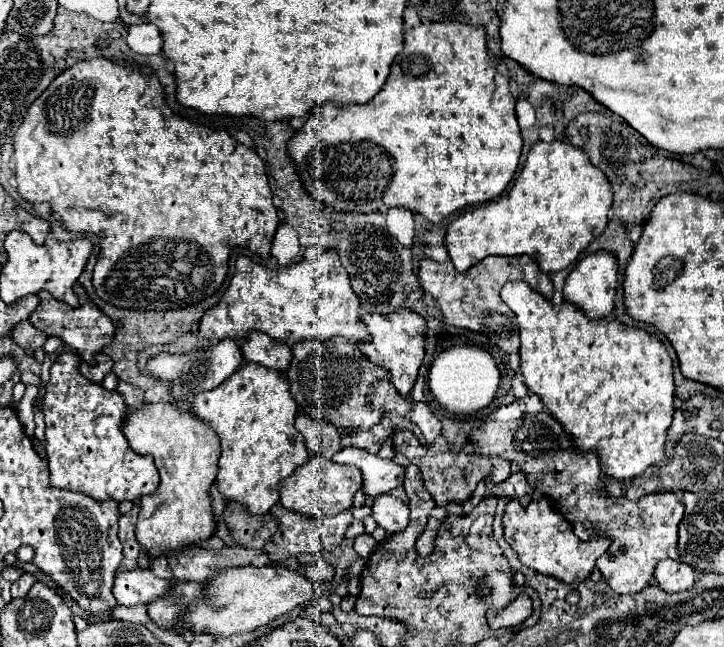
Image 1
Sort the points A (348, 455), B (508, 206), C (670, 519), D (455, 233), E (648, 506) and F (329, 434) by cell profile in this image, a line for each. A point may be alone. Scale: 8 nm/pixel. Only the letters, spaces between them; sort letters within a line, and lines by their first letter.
A
B D
C E
F

